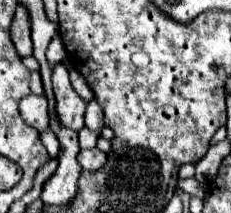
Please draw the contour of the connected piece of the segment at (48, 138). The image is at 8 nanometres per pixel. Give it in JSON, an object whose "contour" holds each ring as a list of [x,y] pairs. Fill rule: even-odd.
{"contour":[[[48,128],[40,133],[40,139],[42,141],[42,145],[48,149],[50,157],[54,157],[54,159],[56,159],[56,155],[58,155],[60,151],[60,144],[54,132]]]}

